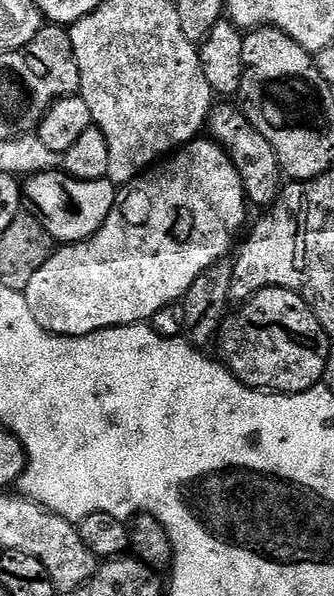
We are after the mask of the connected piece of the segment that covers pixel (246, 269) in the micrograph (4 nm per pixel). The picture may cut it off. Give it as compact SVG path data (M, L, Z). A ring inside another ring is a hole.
M295 181L288 185L281 189L273 204L263 211L264 216L257 220L245 238L238 258L230 266L228 290L232 298L249 298L267 287L280 287L294 291L312 311L312 298L304 294L304 290L312 290L312 286L288 287L288 282L284 282L284 274L292 274L292 270L296 270L296 266L292 266L292 262L296 262L292 246L300 242L300 230L304 230L304 226L300 226L300 218L304 218L304 214L308 214L308 206L312 206L312 182ZM292 218L296 218L296 222L292 222ZM292 234L296 234L296 238L292 238Z

